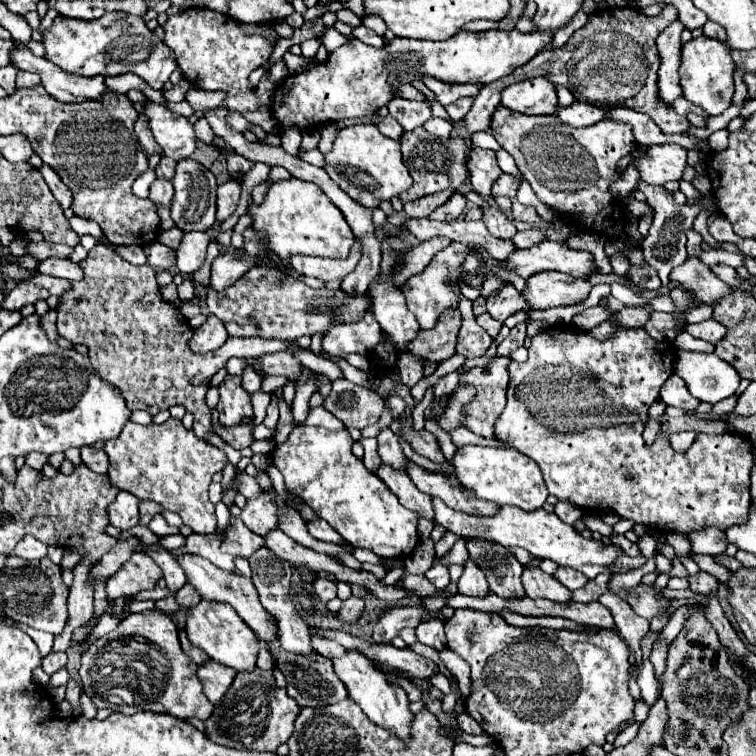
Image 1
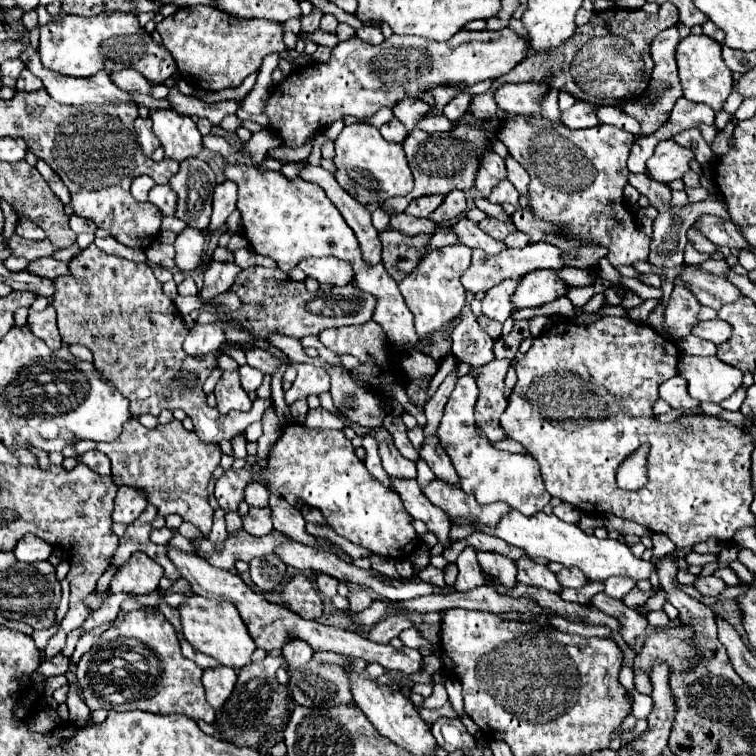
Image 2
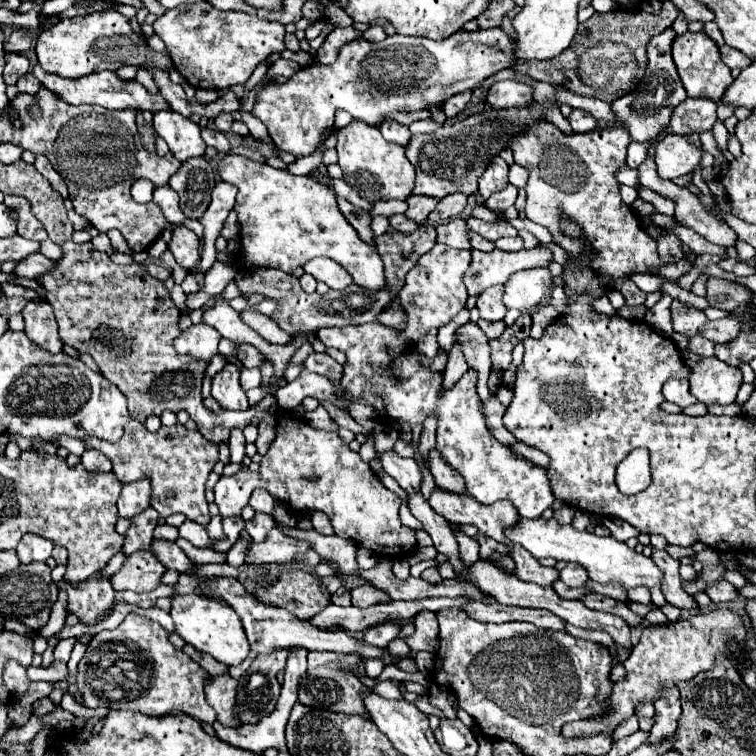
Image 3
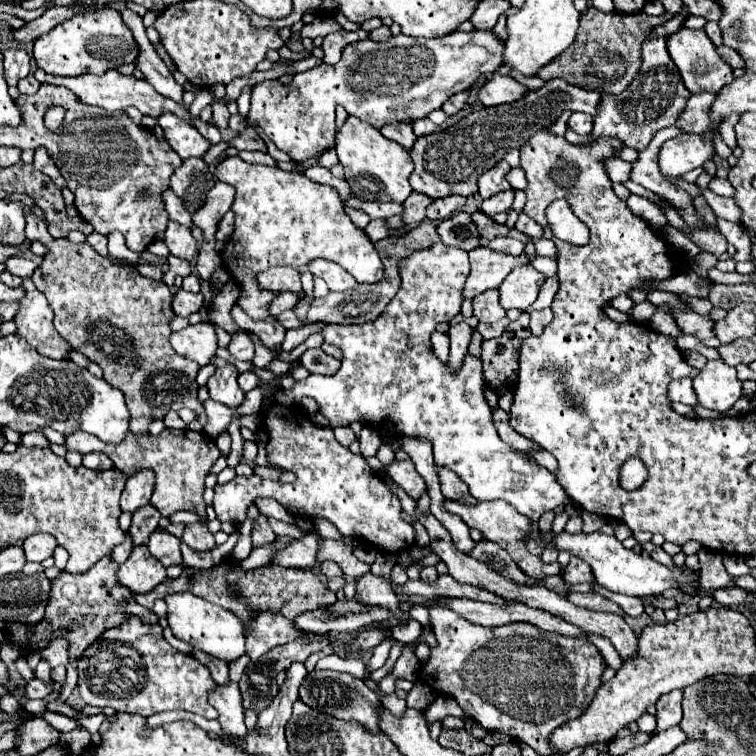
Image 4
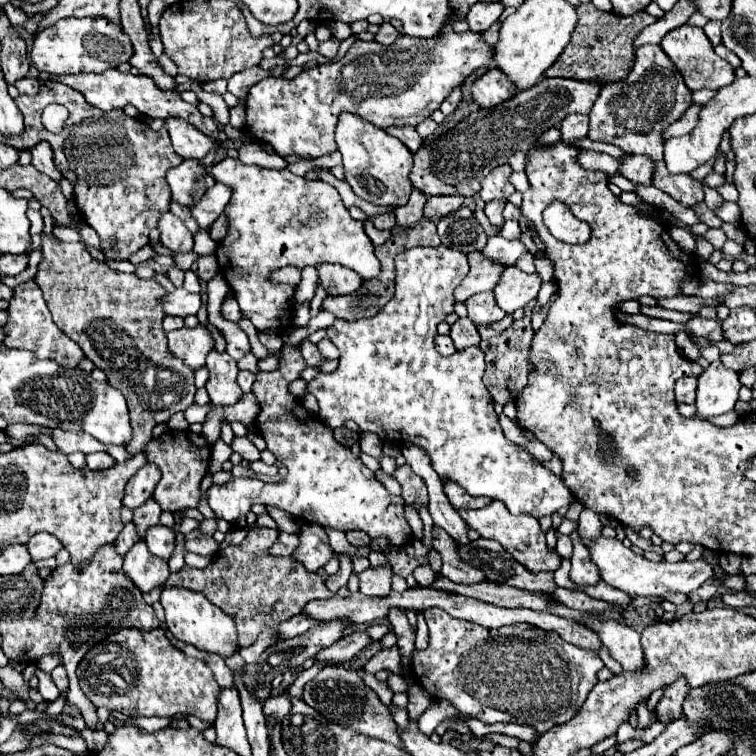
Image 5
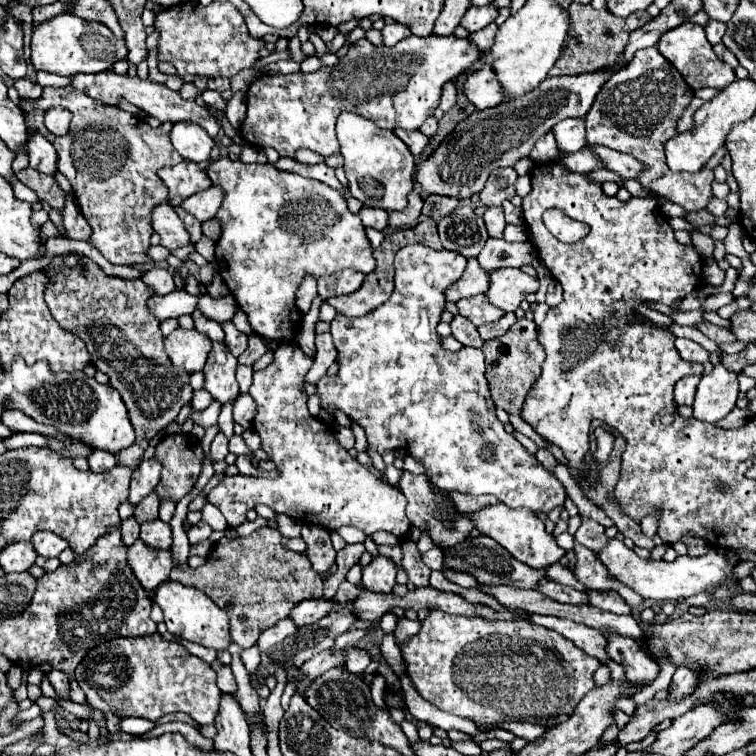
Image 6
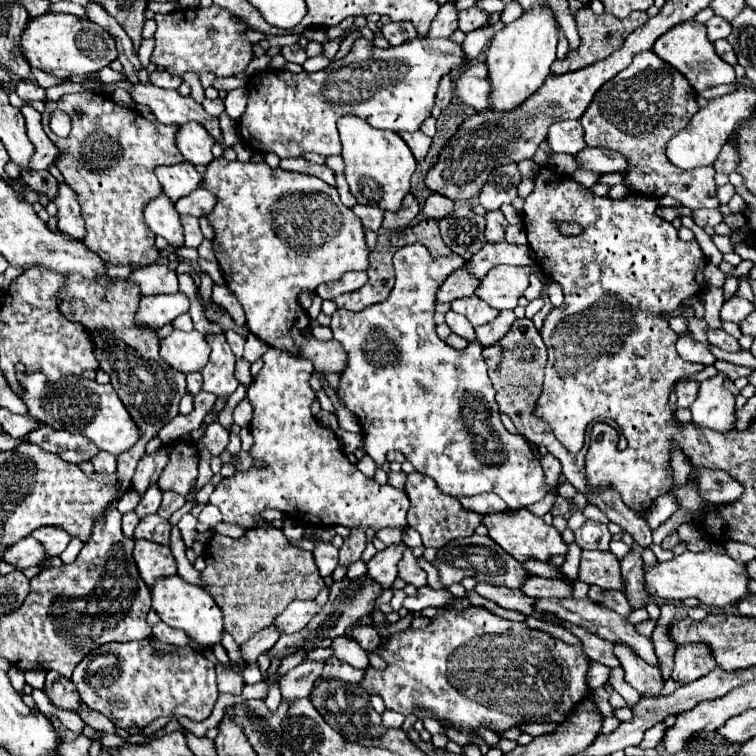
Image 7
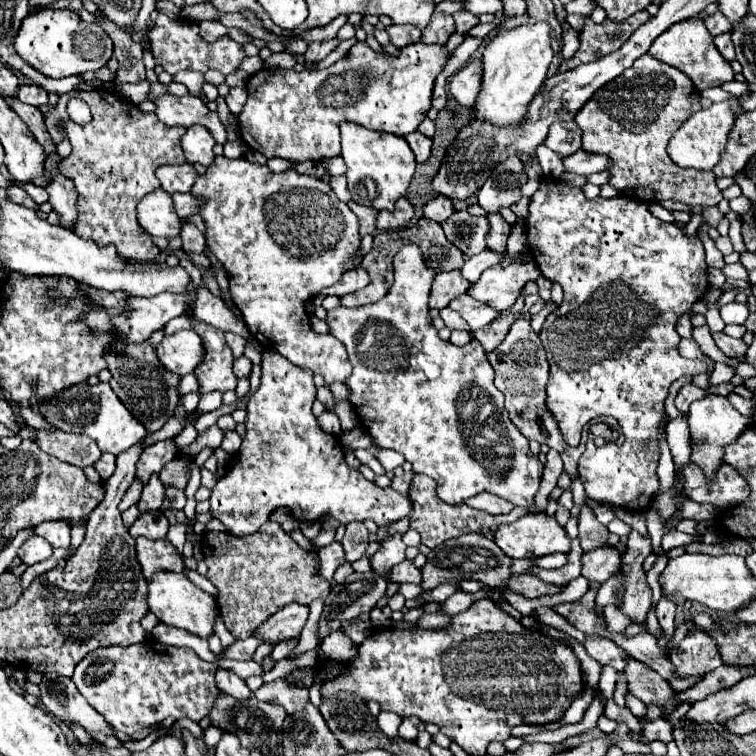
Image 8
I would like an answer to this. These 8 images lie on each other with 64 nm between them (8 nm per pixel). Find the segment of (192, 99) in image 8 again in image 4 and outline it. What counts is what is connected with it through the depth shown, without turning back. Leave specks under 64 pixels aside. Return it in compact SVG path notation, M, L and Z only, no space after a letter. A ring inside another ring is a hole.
M40 68L36 70L36 74L34 74L34 76L36 76L36 80L38 80L38 82L66 86L66 88L68 88L68 90L72 90L72 92L74 92L74 94L76 94L76 96L78 96L84 104L100 106L100 108L104 108L106 112L120 112L120 110L124 110L126 106L134 106L134 108L138 108L142 114L152 116L152 118L158 118L158 116L162 116L162 114L166 114L166 112L172 112L172 114L180 116L182 120L186 120L186 122L194 124L194 126L198 128L198 132L200 132L206 140L210 140L212 144L218 144L218 142L222 140L220 130L218 130L214 124L204 122L204 120L200 120L200 118L192 118L192 114L188 112L188 108L186 108L186 106L182 106L182 104L174 102L172 98L166 98L166 96L158 94L158 92L154 90L154 86L152 86L148 80L144 80L144 78L124 76L124 74L120 74L118 70L108 70L108 72L104 72L102 76L94 76L94 74L86 74L86 76L50 76L50 74L42 72Z

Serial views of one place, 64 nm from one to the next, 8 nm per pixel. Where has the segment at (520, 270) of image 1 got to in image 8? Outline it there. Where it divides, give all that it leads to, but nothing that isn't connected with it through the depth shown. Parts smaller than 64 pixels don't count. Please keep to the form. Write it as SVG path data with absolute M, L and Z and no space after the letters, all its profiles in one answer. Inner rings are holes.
M458 270L440 272L440 274L434 278L428 306L430 306L430 308L444 308L444 306L448 306L448 302L450 302L452 298L464 294L468 288L470 288L470 284L460 276Z

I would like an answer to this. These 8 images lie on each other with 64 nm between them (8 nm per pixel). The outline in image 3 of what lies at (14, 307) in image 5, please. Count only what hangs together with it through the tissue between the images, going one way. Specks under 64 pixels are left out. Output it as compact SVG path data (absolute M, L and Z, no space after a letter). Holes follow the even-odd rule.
M30 300L22 310L22 316L24 316L24 332L34 344L46 348L50 354L62 352L64 342L56 332L56 320L48 302L36 304L34 300Z

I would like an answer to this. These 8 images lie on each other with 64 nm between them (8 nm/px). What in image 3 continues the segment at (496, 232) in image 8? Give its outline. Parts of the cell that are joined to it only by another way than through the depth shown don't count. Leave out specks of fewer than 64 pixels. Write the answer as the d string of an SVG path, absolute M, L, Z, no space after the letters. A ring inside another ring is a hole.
M508 184L504 190L494 192L488 200L484 200L484 206L486 206L486 208L490 208L490 210L494 210L494 212L504 212L506 208L510 208L510 206L514 204L516 194L518 194L516 186Z

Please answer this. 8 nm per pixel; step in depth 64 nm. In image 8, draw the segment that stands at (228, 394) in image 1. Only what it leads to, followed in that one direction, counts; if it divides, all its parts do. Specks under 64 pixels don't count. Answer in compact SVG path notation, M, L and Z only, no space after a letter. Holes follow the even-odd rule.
M190 318L192 322L192 330L202 338L202 346L204 346L204 356L202 356L202 364L198 364L198 368L194 370L198 384L200 384L200 392L228 392L236 388L236 376L232 372L232 362L234 356L224 340L224 332L204 324L196 318Z

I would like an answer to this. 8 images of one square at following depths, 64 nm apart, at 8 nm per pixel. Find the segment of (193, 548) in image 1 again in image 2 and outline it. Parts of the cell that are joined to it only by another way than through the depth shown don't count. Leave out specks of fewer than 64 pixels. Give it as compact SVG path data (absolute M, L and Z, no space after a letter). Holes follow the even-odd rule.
M240 528L236 534L228 536L228 540L224 542L222 552L214 552L214 544L208 542L206 538L194 540L192 544L200 550L200 554L212 566L218 566L218 568L226 570L226 568L234 566L236 560L252 562L254 558L266 558L270 554L276 554L276 548L282 542L292 542L292 538L286 536L284 532L278 532L278 530L272 530L270 534L266 534L262 538L254 538L244 528Z

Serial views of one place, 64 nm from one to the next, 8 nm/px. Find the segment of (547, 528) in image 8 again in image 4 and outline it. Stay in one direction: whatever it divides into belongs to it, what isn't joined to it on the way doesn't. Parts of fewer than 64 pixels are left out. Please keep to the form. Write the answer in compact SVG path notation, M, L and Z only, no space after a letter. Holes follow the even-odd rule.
M446 500L446 510L452 512L452 514L458 514L470 528L476 528L482 532L482 536L486 540L492 540L496 544L500 544L512 558L514 562L520 566L520 570L524 570L528 576L534 576L534 578L542 578L542 576L550 576L550 574L558 574L562 570L562 566L558 562L552 562L552 564L546 564L542 562L540 556L534 556L530 552L526 552L526 544L522 544L522 540L526 540L526 536L530 536L530 532L534 532L534 528L538 528L530 518L518 514L512 506L508 506L504 500L492 500L492 502L480 502L478 506L470 508L470 506L464 506L464 504L458 504L458 502L452 502L452 500Z

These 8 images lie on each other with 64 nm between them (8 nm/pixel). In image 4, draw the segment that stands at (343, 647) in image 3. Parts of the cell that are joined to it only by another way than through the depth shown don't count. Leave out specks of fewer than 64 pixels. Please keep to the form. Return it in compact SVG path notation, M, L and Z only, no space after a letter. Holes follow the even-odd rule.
M258 614L252 624L252 632L246 638L246 654L254 662L260 656L264 656L270 648L296 640L300 636L312 638L312 634L300 632L292 620L286 620L282 616L272 616L272 614Z

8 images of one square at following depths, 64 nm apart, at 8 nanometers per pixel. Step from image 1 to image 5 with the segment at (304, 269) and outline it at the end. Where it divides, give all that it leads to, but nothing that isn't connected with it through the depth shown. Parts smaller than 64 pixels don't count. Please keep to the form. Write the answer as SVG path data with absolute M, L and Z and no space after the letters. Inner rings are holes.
M322 264L318 266L318 274L320 274L320 282L324 284L324 290L330 296L352 294L362 286L362 278L354 274L354 270L348 270L344 266Z

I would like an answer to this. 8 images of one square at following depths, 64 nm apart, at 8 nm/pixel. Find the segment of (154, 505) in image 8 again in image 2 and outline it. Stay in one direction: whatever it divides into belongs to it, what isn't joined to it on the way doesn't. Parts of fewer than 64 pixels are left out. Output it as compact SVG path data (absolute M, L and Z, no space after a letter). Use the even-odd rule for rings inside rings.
M150 504L142 516L138 516L138 520L134 520L134 524L130 524L126 528L126 534L120 538L120 546L112 558L112 564L118 564L122 566L134 552L146 552L152 560L156 560L164 570L166 570L166 576L170 580L178 580L180 578L180 572L174 568L174 564L170 564L170 560L166 558L166 550L156 546L152 540L150 540L150 532L152 532L152 522L156 518L156 508Z

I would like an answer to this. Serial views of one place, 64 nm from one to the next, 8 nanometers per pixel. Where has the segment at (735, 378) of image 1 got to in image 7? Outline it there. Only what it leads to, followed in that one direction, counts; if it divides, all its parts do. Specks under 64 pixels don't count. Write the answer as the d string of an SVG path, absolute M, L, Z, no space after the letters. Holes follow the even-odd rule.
M716 374L714 378L700 382L700 392L694 404L690 406L690 412L694 426L728 434L736 428L738 418L734 414L734 396L722 388L722 382L722 374Z

